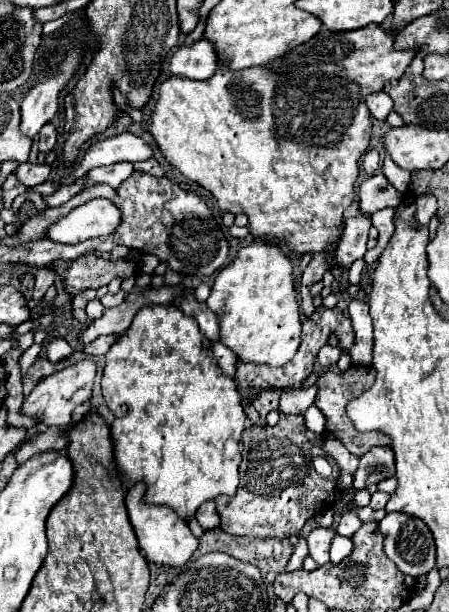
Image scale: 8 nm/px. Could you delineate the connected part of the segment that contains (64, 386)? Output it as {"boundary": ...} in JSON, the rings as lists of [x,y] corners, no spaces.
{"boundary":[[[85,359],[73,367],[67,367],[55,375],[45,377],[35,385],[29,397],[23,401],[23,413],[37,419],[43,427],[67,427],[71,423],[71,413],[75,407],[83,405],[91,397],[91,387],[95,379],[95,363]]]}

